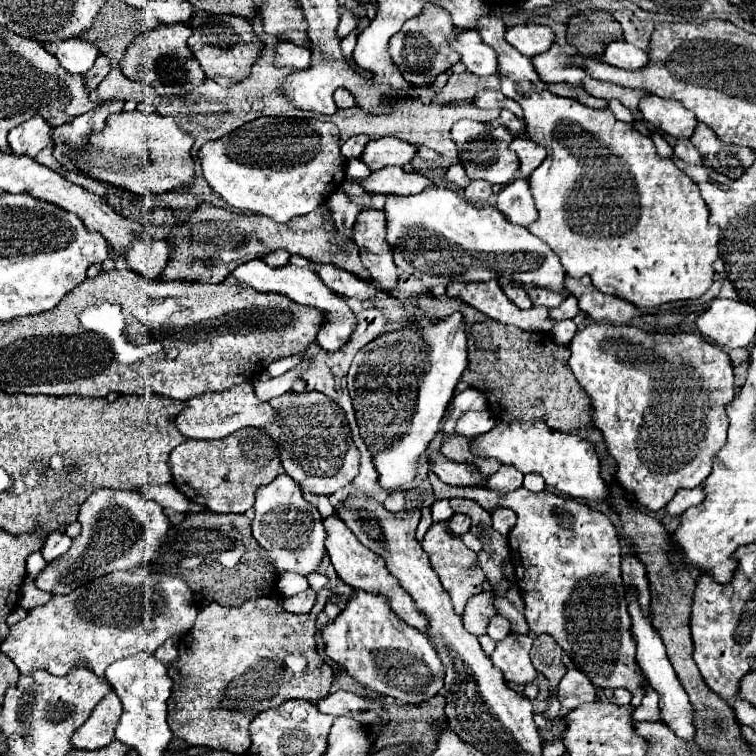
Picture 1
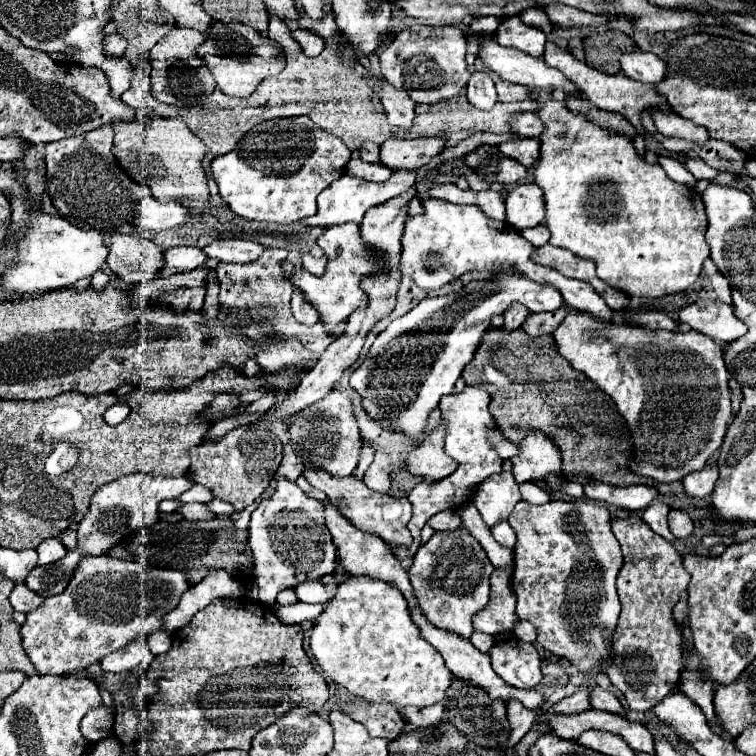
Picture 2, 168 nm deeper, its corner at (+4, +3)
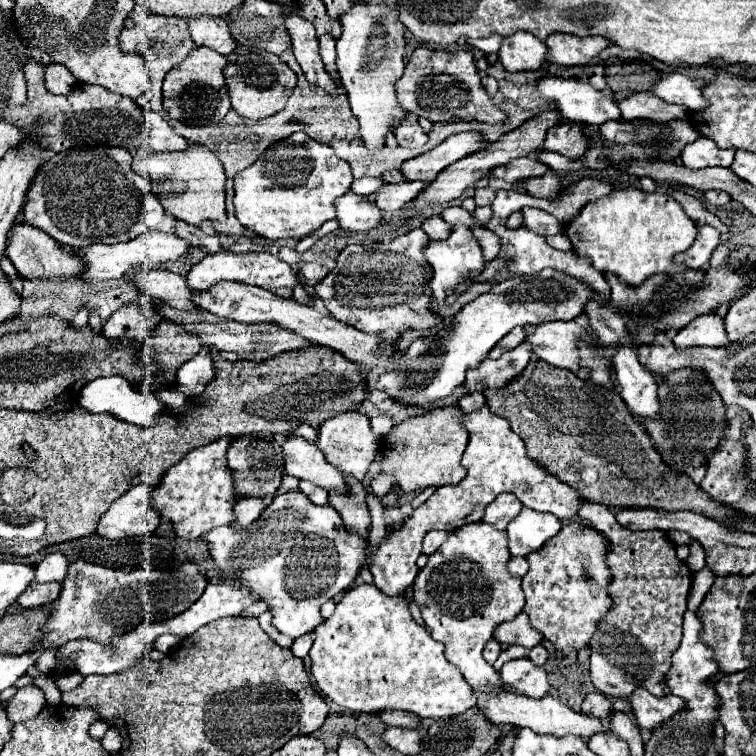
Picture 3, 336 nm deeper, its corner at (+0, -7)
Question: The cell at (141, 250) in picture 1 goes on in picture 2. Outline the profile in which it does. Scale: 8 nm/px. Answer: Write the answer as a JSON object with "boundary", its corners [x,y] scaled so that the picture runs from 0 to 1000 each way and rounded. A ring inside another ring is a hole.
{"boundary":[[[231,325],[216,333],[216,357],[210,357],[210,365],[216,362],[234,362],[247,360],[261,352],[266,352],[274,344],[269,331],[258,325]]]}

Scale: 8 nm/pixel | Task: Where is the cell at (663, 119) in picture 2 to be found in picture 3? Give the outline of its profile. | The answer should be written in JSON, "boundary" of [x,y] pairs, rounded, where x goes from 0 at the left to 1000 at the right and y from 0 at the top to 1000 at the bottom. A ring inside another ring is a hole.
{"boundary":[[[925,183],[917,190],[909,190],[901,212],[903,220],[914,222],[914,225],[925,225],[925,222],[938,222],[938,220],[959,220],[964,222],[970,214],[972,198],[954,198],[948,196],[948,190],[938,183]]]}

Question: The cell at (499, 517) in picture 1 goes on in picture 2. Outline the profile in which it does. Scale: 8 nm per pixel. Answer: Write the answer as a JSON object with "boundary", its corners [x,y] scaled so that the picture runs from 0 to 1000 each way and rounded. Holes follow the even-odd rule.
{"boundary":[[[660,624],[634,640],[626,667],[631,669],[639,690],[644,696],[655,696],[657,690],[671,688],[687,661],[687,638],[681,638],[676,624]]]}

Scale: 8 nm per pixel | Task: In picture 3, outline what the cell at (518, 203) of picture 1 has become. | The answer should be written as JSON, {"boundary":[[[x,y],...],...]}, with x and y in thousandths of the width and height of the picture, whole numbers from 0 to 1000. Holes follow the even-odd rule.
{"boundary":[[[692,275],[692,291],[694,302],[716,310],[716,312],[731,312],[742,304],[742,296],[734,291],[734,286],[713,278],[713,275]]]}

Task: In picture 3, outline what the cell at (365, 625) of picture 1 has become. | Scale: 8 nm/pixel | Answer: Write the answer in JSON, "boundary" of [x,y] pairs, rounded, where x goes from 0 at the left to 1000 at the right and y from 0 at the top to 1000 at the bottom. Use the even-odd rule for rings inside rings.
{"boundary":[[[475,772],[456,783],[440,815],[417,831],[417,849],[409,868],[414,873],[411,889],[427,918],[467,942],[499,942],[517,937],[538,939],[557,950],[586,950],[612,944],[631,931],[631,921],[610,894],[607,884],[589,870],[586,852],[573,847],[570,839],[546,820],[536,791],[515,791],[499,780],[496,772]]]}

